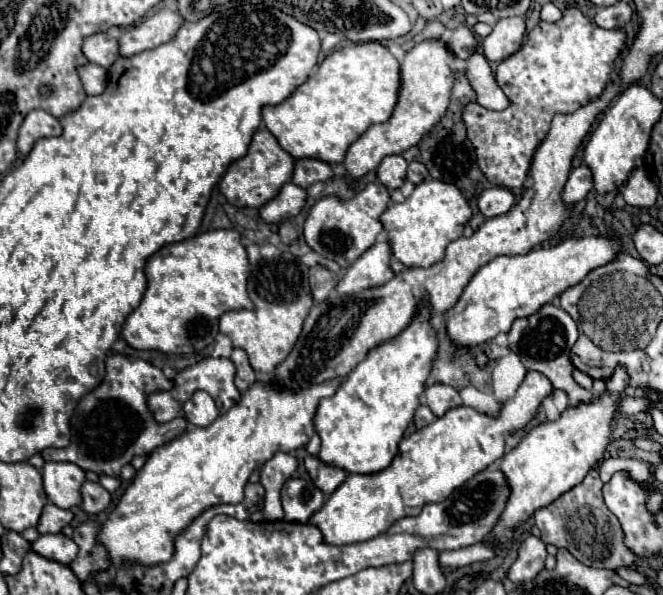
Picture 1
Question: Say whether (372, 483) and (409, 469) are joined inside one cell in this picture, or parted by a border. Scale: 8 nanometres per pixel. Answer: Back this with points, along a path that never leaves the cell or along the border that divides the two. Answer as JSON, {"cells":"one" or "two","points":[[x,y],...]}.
{"cells":"one","points":[[392,481]]}

